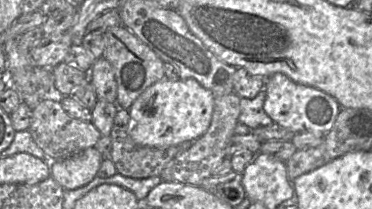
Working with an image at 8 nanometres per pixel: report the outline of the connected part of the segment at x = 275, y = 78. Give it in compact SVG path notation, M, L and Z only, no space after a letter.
M275 73L266 79L264 111L274 123L297 132L326 134L329 132L341 110L338 101L328 93L294 82L282 73Z

